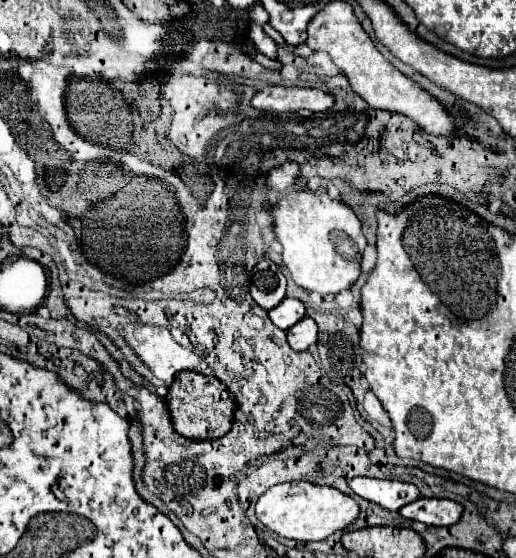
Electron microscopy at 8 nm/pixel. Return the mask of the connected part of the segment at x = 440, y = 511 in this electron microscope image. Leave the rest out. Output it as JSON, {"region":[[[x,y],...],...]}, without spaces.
{"region":[[[420,497],[410,505],[404,505],[400,509],[400,515],[406,519],[422,521],[426,525],[434,527],[448,527],[460,521],[462,517],[462,505],[450,499],[426,499]]]}

